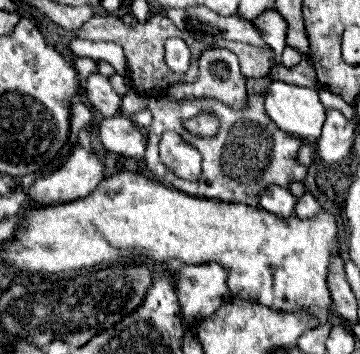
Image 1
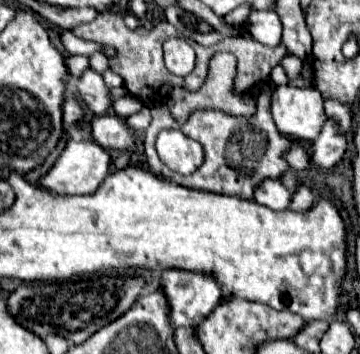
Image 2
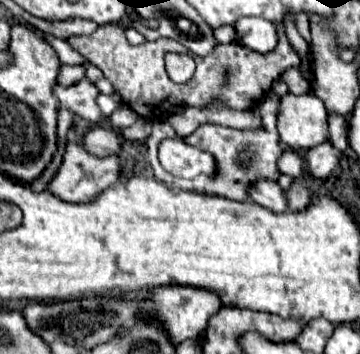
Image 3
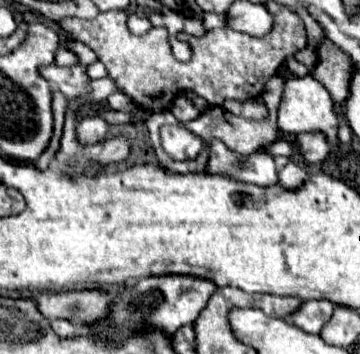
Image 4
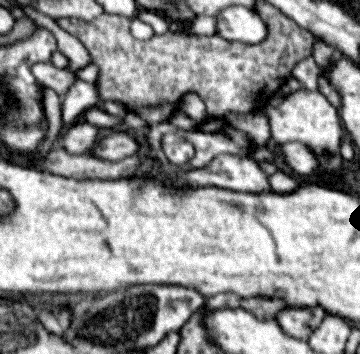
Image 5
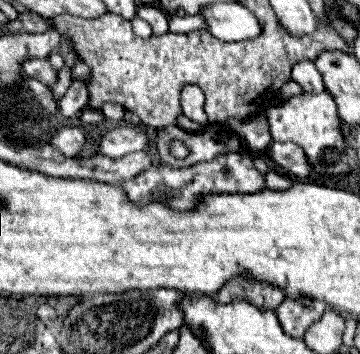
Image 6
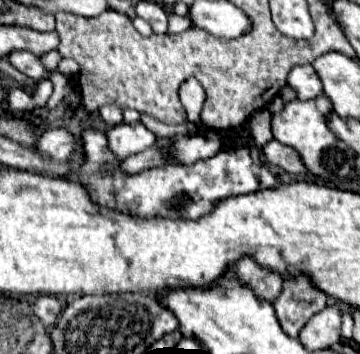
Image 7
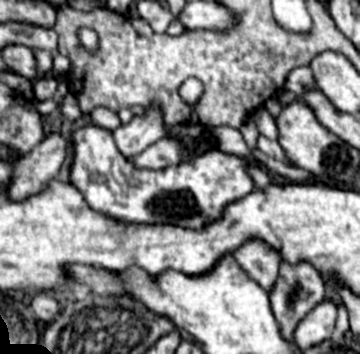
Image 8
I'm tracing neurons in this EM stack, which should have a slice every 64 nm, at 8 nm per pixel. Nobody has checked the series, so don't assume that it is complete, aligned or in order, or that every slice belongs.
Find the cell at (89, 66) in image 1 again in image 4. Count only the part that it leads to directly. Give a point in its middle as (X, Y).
(64, 57)

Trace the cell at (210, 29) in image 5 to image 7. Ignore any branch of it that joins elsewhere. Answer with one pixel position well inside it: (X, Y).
(177, 24)

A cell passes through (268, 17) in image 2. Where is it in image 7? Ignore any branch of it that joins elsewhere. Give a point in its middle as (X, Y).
(223, 19)

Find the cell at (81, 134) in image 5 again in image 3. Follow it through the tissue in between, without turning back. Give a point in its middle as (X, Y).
(101, 142)

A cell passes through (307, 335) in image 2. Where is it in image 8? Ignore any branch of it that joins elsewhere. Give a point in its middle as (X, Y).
(300, 288)

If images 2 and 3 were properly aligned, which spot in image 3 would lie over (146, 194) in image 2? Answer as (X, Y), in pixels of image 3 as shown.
(150, 205)

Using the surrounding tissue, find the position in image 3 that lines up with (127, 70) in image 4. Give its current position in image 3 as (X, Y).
(126, 85)

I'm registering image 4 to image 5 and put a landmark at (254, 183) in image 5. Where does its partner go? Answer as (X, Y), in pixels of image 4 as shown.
(258, 174)

